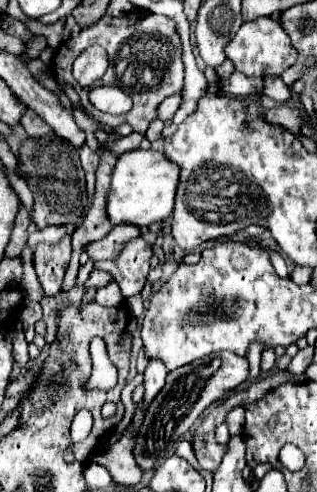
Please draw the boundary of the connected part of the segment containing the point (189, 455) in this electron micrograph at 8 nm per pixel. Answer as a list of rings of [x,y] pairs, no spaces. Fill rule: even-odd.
[[[182,441],[182,443],[178,443],[178,447],[176,447],[176,451],[174,451],[178,457],[182,457],[182,459],[186,459],[194,469],[198,469],[196,465],[198,465],[198,461],[194,459],[194,453],[192,453],[192,449],[190,449],[190,441]]]

